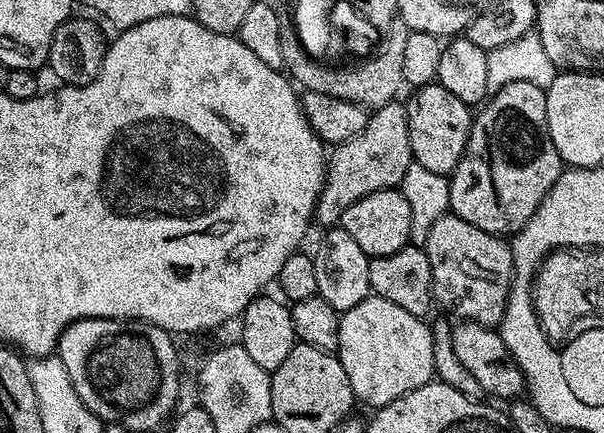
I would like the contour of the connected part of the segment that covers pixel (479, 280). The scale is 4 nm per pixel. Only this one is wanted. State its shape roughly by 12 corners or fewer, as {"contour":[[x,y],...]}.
{"contour":[[454,213],[425,246],[436,304],[498,328],[511,244]]}

